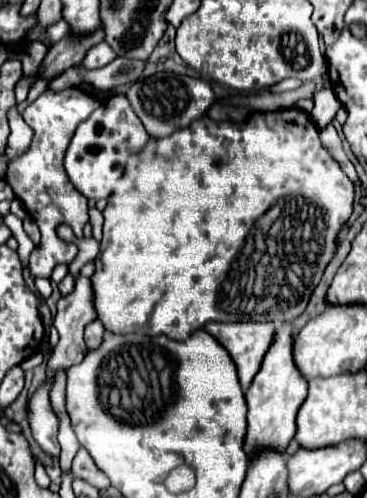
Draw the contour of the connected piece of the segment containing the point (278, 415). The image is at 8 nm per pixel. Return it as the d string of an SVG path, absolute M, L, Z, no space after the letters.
M282 324L274 332L274 340L262 360L260 372L254 376L252 386L246 392L248 406L248 434L246 434L246 452L264 450L264 448L280 448L286 450L288 442L296 434L296 414L308 394L308 380L294 368L294 358L290 356L290 340L294 340L292 324Z

